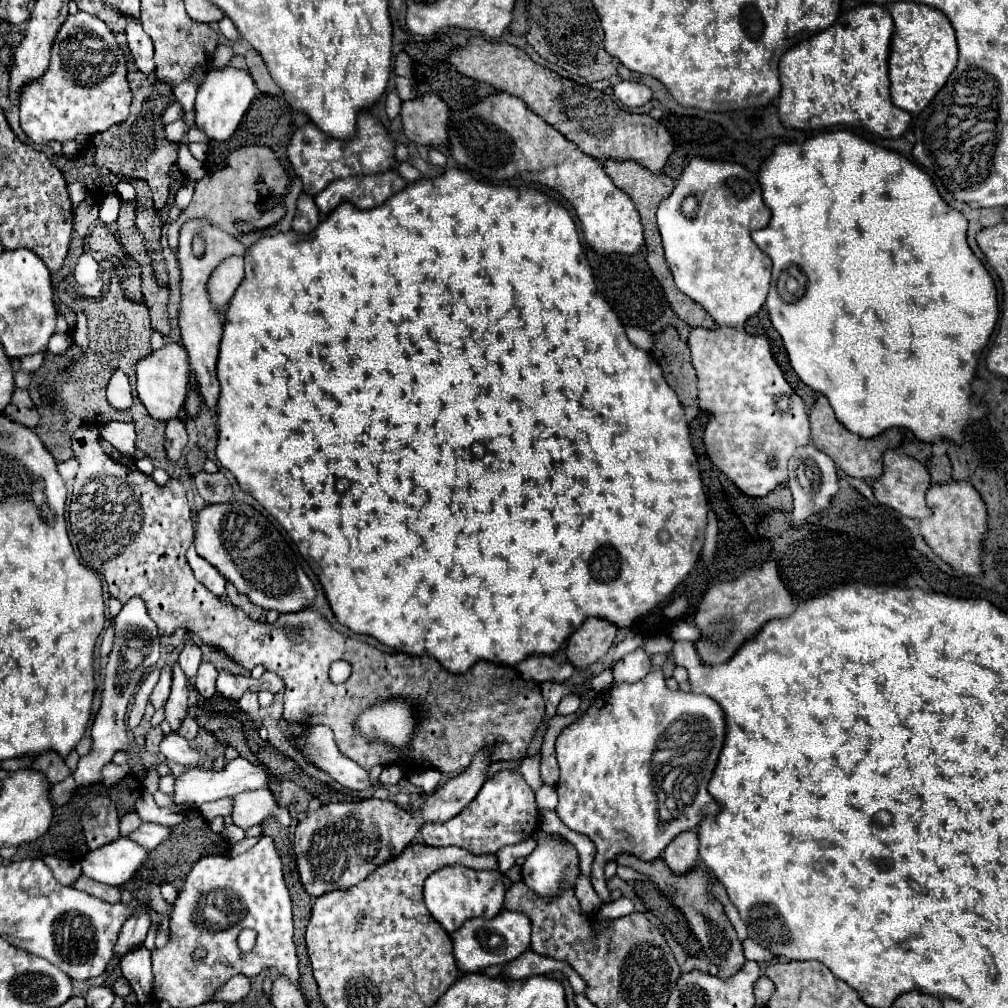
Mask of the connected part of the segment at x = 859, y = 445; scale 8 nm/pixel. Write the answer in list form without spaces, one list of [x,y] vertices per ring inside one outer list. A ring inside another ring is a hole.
[[[818,396],[818,400],[814,402],[812,410],[810,410],[810,428],[812,428],[812,444],[826,452],[836,464],[838,468],[848,474],[848,476],[854,476],[854,478],[862,478],[862,480],[874,480],[882,474],[882,454],[886,450],[894,450],[900,446],[900,438],[902,438],[902,432],[900,428],[890,428],[874,438],[860,438],[858,434],[846,430],[834,416],[834,410],[832,406],[828,404],[826,396]]]

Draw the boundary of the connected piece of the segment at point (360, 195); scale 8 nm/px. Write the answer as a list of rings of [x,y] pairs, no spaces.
[[[390,170],[386,174],[370,174],[370,176],[350,176],[350,178],[342,178],[342,180],[336,180],[332,184],[328,184],[326,190],[322,190],[318,196],[316,196],[316,206],[320,208],[322,214],[328,214],[332,212],[338,204],[342,202],[352,202],[356,204],[356,208],[360,210],[368,210],[368,208],[374,208],[374,206],[380,206],[384,204],[392,194],[400,192],[402,188],[406,186],[406,182],[398,176],[398,172]]]

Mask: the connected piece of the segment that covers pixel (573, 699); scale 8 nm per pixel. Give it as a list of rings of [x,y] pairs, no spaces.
[[[570,694],[570,696],[564,696],[558,704],[558,710],[556,714],[560,716],[570,716],[570,714],[576,714],[580,710],[580,696],[578,694]]]

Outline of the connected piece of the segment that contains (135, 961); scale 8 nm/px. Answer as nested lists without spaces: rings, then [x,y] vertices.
[[[138,946],[138,950],[130,950],[122,956],[120,962],[122,976],[130,982],[132,990],[138,996],[138,1002],[148,1002],[150,988],[152,988],[152,970],[150,970],[150,950]]]

